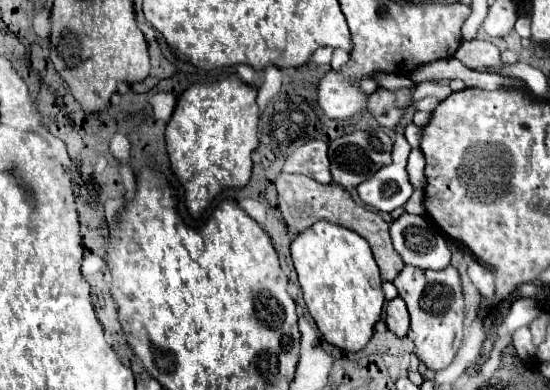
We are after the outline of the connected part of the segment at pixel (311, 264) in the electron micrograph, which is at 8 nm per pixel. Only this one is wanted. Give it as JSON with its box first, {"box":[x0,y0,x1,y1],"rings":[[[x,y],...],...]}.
{"box":[290,221,384,351],"rings":[[[318,221],[314,227],[302,231],[290,245],[292,261],[298,273],[298,281],[304,291],[304,301],[308,305],[310,315],[314,317],[318,329],[322,331],[324,339],[330,345],[336,345],[344,351],[360,351],[366,347],[366,343],[372,337],[374,325],[382,315],[382,305],[384,305],[384,293],[380,289],[380,273],[378,265],[374,261],[372,249],[366,239],[362,239],[358,233],[330,223],[330,221]]]}

